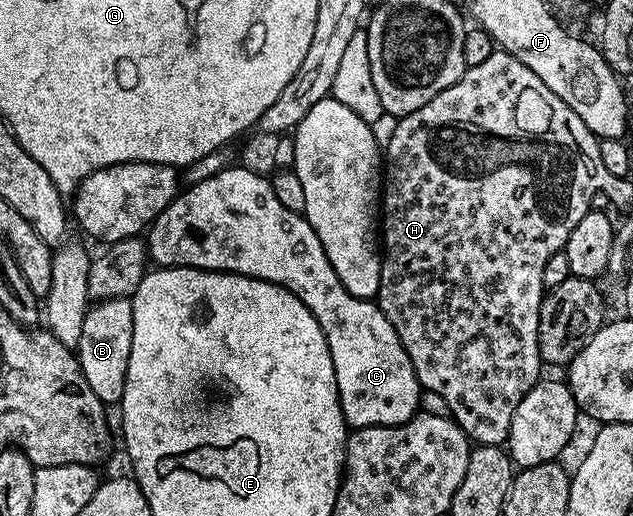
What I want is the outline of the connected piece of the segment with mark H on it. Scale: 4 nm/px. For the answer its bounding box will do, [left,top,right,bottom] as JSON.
[376,48,606,446]

